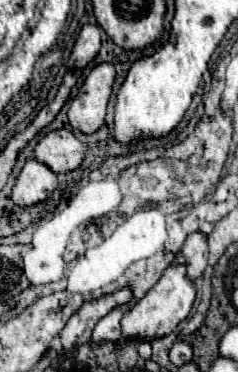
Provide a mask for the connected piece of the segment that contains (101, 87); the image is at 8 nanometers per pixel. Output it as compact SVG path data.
M100 63L90 71L90 75L86 77L84 85L80 87L78 95L74 97L68 109L68 121L74 131L94 133L104 125L114 75L116 71L112 63Z

